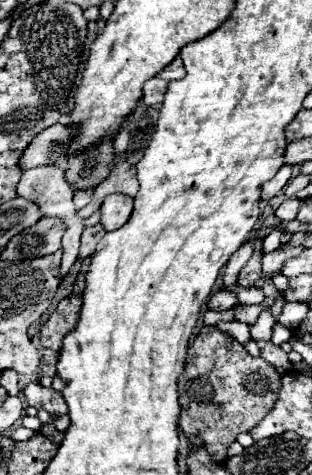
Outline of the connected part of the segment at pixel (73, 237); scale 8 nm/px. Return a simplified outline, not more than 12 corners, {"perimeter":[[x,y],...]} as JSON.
{"perimeter":[[64,166],[22,172],[18,196],[66,222],[62,280],[76,262],[82,220]]}

